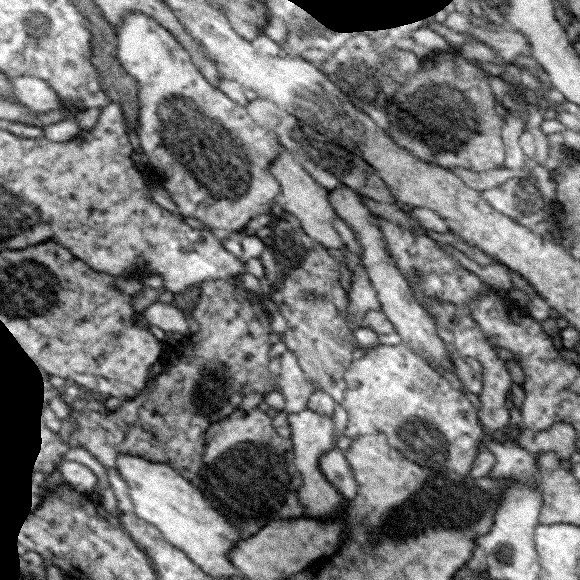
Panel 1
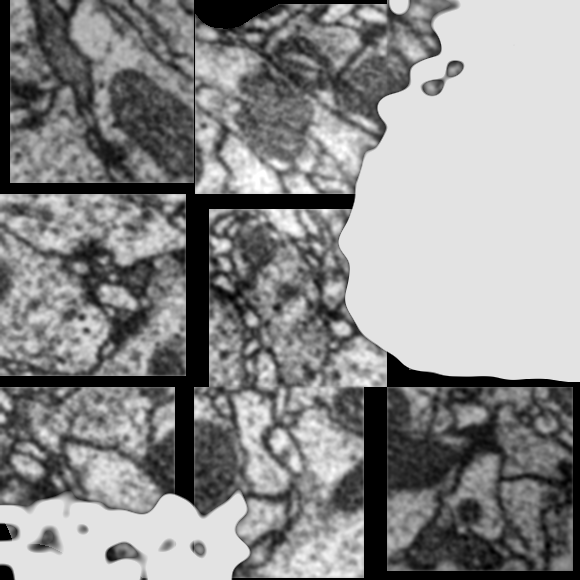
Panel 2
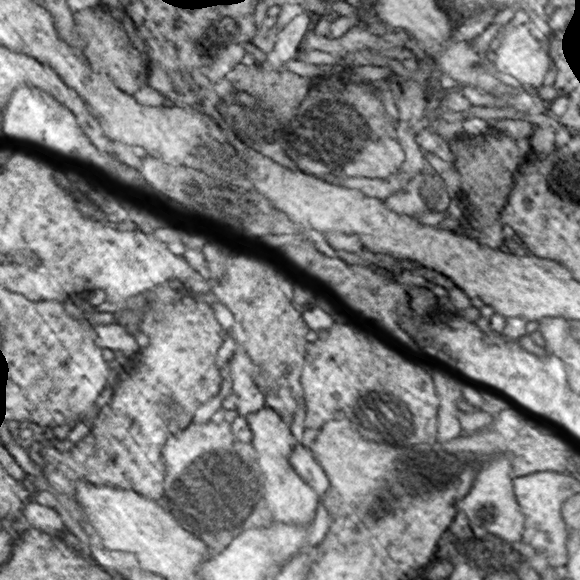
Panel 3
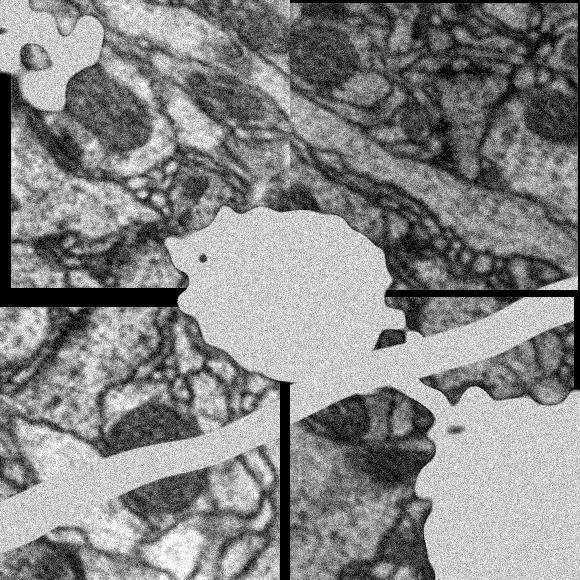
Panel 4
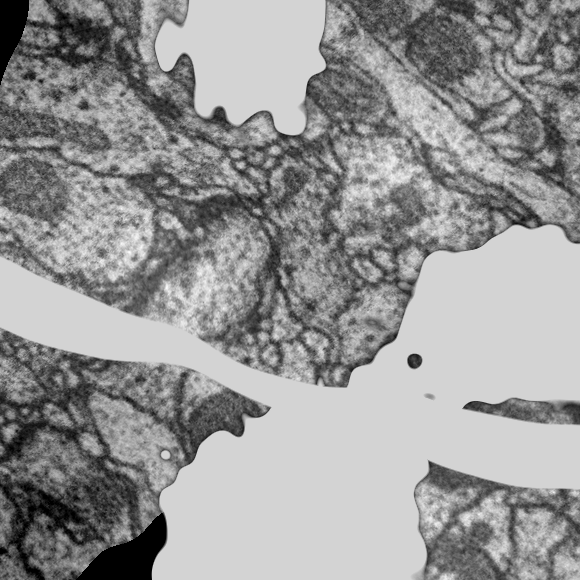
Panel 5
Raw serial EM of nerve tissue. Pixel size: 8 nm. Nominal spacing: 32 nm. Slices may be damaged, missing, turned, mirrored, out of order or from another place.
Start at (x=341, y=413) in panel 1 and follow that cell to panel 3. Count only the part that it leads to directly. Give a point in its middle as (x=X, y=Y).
(x=298, y=427)

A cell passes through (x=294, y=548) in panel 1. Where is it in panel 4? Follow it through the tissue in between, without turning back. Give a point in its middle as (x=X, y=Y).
(x=177, y=552)

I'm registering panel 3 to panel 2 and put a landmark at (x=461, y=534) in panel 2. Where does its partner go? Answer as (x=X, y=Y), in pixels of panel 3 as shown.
(x=479, y=537)

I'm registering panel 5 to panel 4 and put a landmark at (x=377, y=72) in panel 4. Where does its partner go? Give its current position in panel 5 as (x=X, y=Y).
(x=499, y=76)

